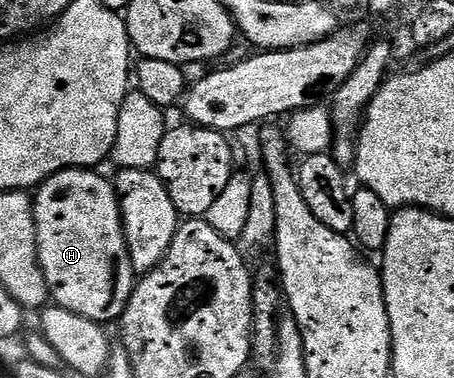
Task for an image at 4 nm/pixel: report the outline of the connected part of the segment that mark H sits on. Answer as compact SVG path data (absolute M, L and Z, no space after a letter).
M65 168L48 177L33 193L34 225L38 239L38 265L46 279L50 300L72 314L80 314L97 324L117 321L134 293L136 273L126 249L122 229L122 211L118 208L118 193L113 183L101 176L101 171L88 168Z

